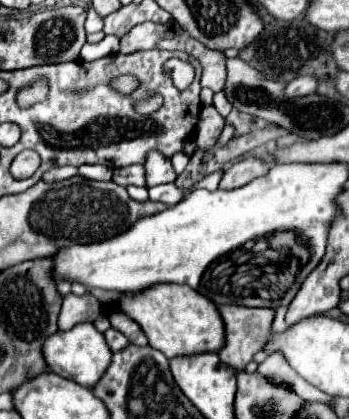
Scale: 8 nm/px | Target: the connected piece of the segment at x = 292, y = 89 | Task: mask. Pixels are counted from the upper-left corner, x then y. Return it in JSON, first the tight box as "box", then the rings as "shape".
{"box":[284,77,316,99],"shape":[[[298,77],[294,81],[290,81],[286,87],[284,87],[284,99],[298,99],[298,97],[306,97],[310,93],[316,91],[316,83],[314,79],[308,77]]]}

